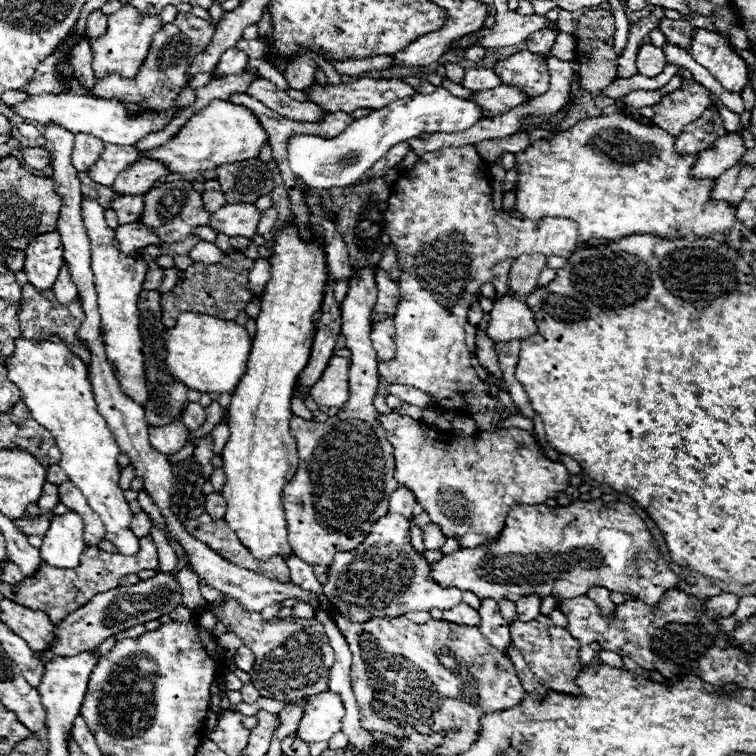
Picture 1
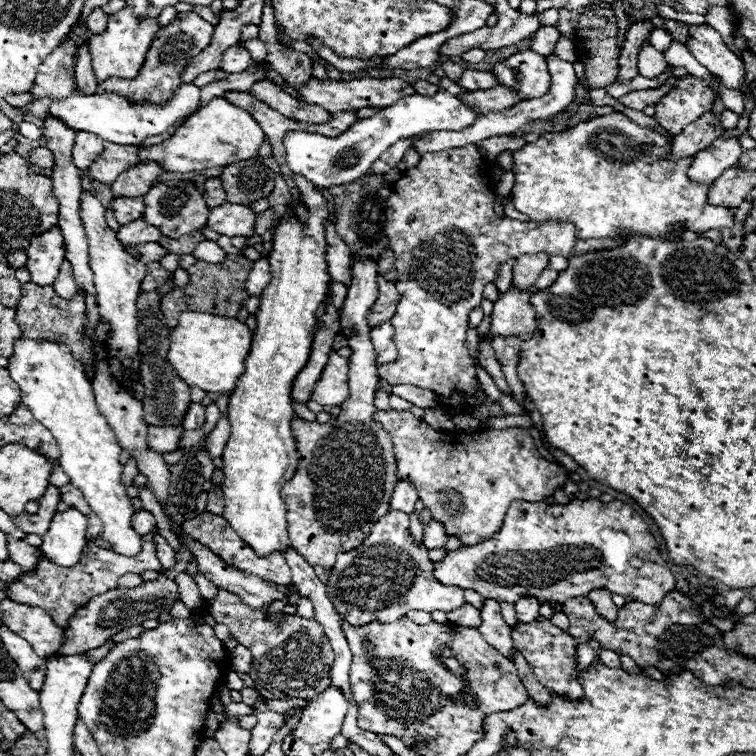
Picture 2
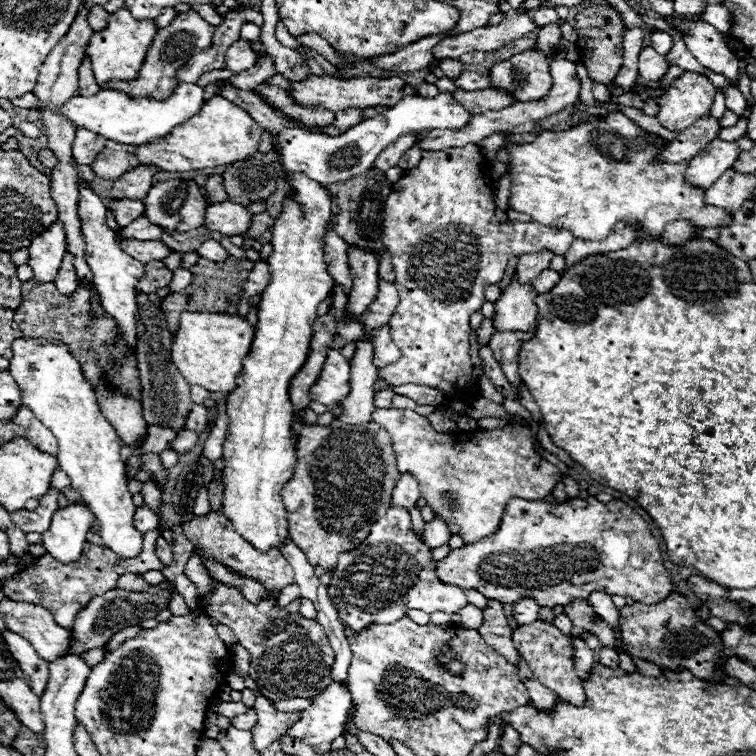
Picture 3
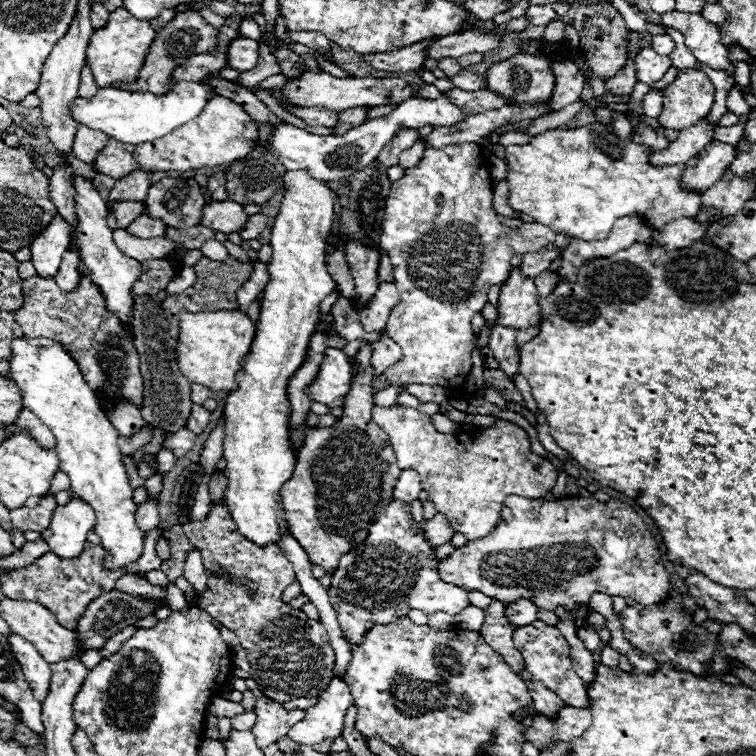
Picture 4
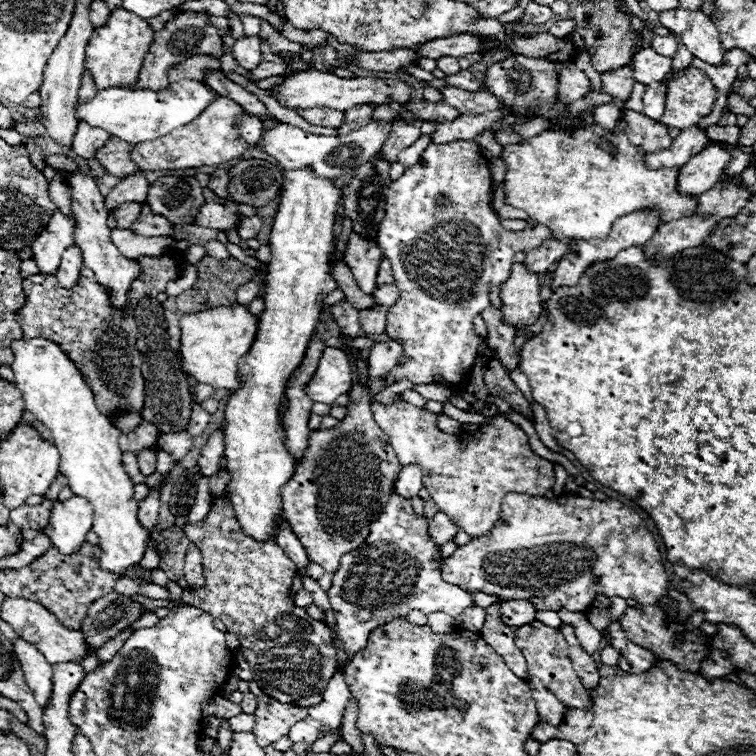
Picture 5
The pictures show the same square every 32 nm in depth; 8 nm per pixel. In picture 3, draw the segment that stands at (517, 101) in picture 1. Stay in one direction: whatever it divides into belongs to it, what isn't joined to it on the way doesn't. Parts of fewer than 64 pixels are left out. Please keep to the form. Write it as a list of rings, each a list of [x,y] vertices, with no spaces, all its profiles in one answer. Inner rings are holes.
[[[492,88],[476,90],[476,94],[458,90],[452,96],[472,114],[484,114],[488,110],[502,110],[516,102],[516,98],[512,98],[512,94],[504,94],[504,90],[492,90]]]

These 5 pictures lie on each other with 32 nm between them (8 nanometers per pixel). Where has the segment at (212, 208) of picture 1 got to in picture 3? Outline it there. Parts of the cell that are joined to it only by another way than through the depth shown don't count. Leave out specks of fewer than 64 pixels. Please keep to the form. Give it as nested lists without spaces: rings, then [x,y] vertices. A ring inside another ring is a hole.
[[[220,174],[210,176],[204,188],[206,188],[206,202],[208,204],[216,204],[216,202],[226,202],[228,200],[228,194],[224,190],[224,180],[222,180]]]

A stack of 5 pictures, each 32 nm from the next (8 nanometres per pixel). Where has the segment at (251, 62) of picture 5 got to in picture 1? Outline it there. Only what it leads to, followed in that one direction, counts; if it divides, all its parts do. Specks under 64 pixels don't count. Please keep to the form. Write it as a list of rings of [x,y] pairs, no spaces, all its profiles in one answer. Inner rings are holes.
[[[230,48],[220,56],[220,62],[216,64],[216,68],[212,70],[214,76],[228,76],[228,74],[238,74],[244,70],[244,66],[248,64],[248,56],[238,50],[238,48]]]

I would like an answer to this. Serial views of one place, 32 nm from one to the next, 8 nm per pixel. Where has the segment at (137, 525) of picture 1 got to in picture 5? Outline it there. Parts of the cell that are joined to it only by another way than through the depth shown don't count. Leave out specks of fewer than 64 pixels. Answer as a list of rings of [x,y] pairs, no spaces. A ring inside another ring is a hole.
[[[150,492],[140,502],[140,510],[138,510],[140,526],[146,526],[146,530],[152,530],[156,526],[156,522],[158,522],[158,510],[160,510],[160,494]]]

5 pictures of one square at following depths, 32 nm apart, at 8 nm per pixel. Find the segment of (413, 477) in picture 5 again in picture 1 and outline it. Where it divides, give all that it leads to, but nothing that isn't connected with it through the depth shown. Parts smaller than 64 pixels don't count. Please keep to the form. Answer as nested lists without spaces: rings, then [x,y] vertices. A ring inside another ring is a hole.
[[[398,488],[390,498],[388,498],[388,512],[390,514],[404,514],[408,520],[412,518],[412,508],[414,508],[416,500],[412,496],[412,492],[408,488]]]

